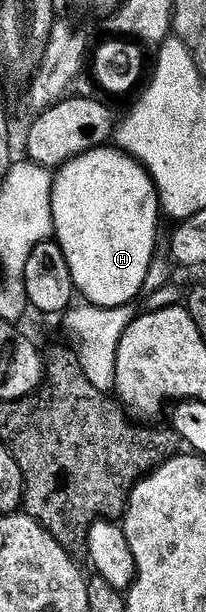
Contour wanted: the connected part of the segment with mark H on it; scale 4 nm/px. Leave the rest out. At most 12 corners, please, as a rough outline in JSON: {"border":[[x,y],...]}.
{"border":[[115,146],[51,182],[75,291],[132,303],[157,256],[150,173]]}

